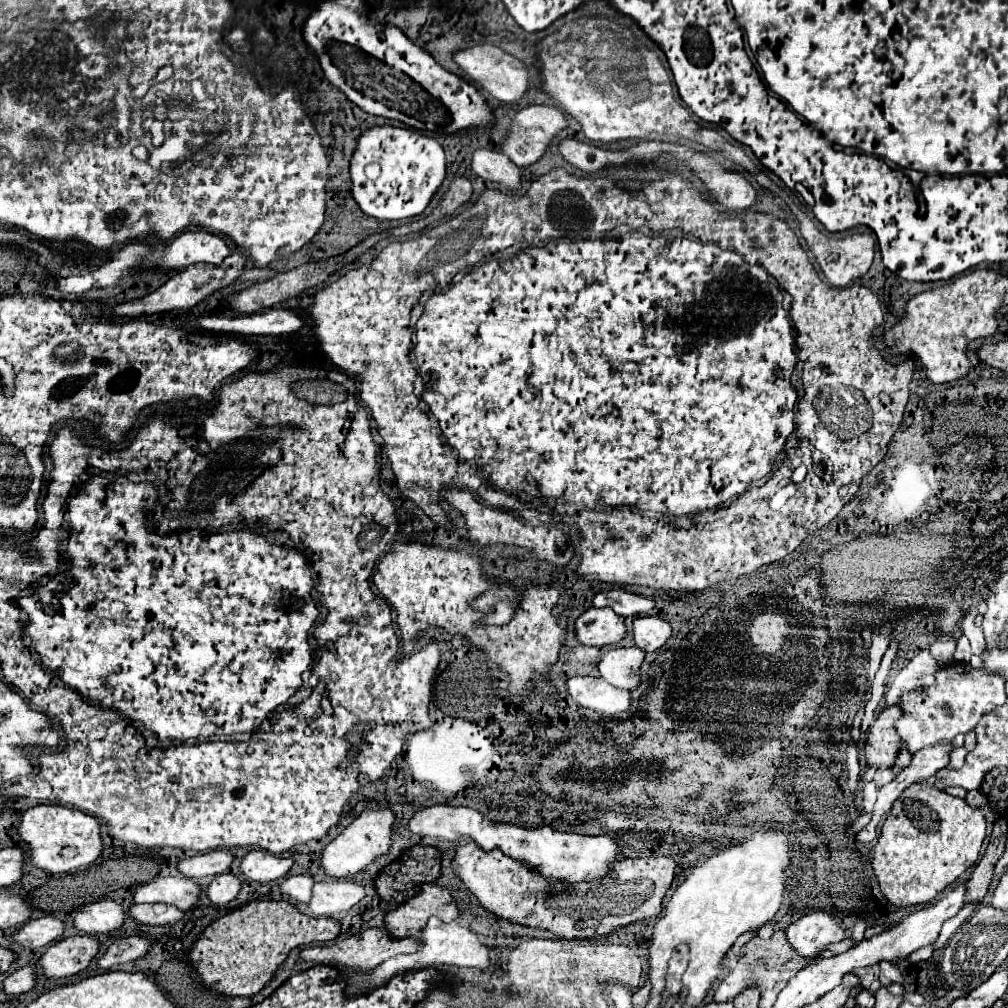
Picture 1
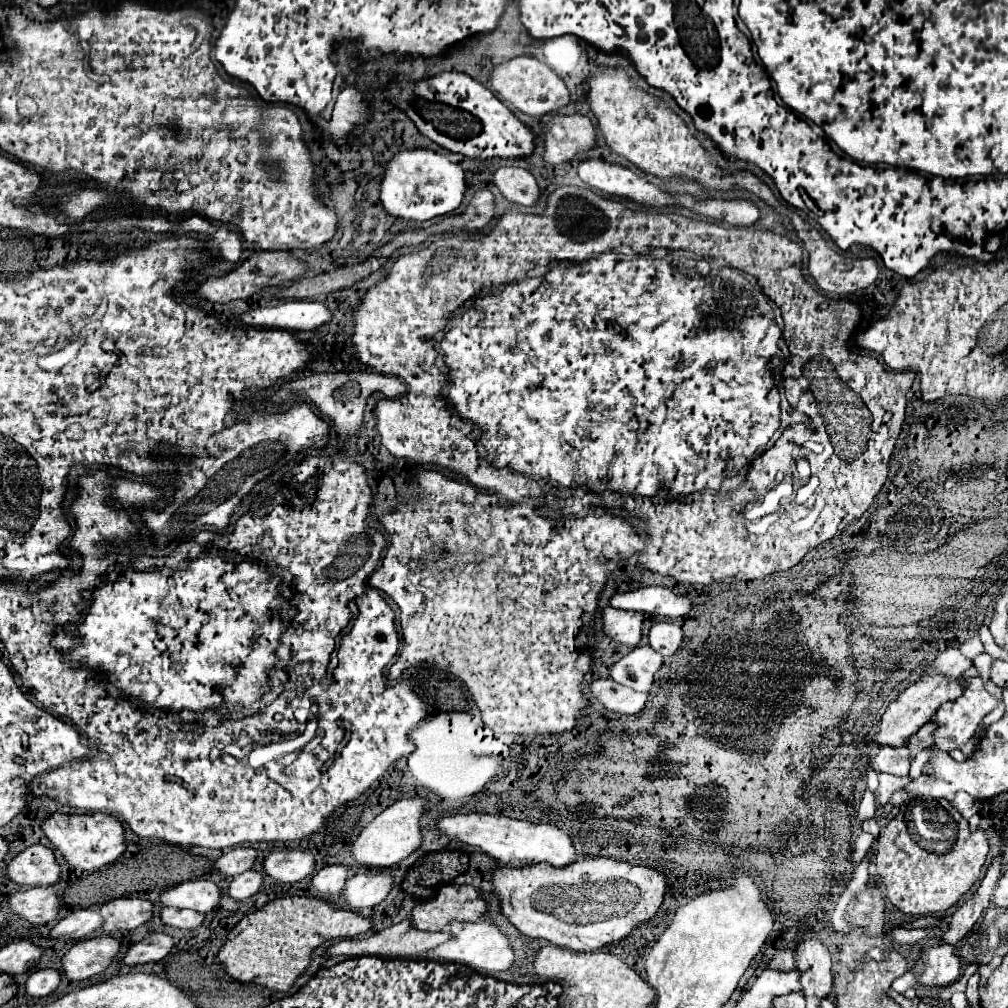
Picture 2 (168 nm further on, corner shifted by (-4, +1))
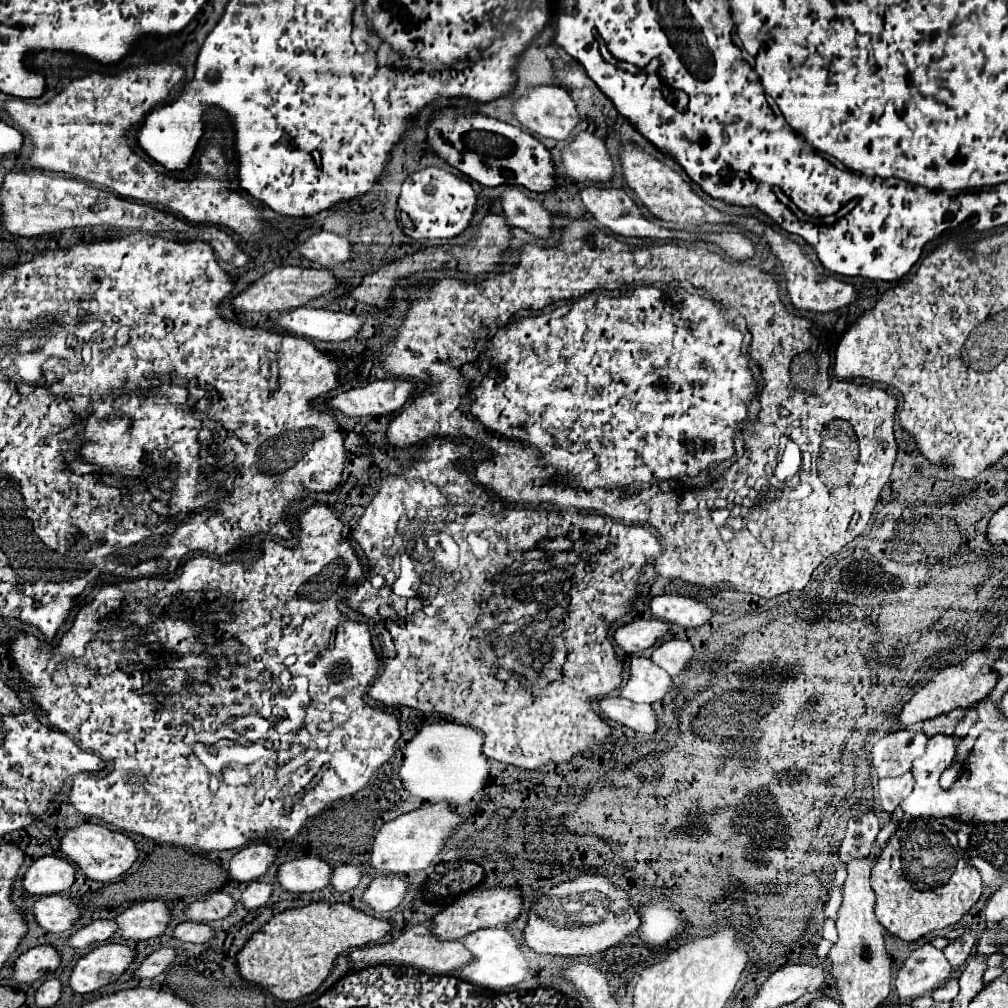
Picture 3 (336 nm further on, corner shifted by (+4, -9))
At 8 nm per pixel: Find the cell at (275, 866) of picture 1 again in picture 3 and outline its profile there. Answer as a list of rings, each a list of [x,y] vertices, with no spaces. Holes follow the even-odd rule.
[[[299,858],[277,868],[277,882],[289,892],[315,892],[329,886],[331,866],[321,858]]]

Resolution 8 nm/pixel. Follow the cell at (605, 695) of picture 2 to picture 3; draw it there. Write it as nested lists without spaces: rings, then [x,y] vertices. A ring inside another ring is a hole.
[[[605,696],[597,700],[597,708],[611,720],[629,726],[637,732],[651,734],[657,730],[657,720],[649,704],[635,704],[619,696]]]

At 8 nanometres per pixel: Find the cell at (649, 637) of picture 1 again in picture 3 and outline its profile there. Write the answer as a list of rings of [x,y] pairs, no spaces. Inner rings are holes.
[[[671,638],[671,640],[661,642],[661,644],[655,648],[651,660],[653,660],[657,666],[661,666],[667,674],[673,676],[673,674],[679,674],[679,672],[685,668],[685,664],[687,664],[687,660],[689,660],[691,656],[693,656],[693,646],[691,646],[691,642]]]

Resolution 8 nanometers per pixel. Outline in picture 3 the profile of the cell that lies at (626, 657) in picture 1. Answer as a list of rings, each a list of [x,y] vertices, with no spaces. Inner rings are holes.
[[[631,658],[629,680],[621,688],[621,696],[631,702],[653,704],[661,700],[671,686],[671,676],[655,666],[649,658]]]

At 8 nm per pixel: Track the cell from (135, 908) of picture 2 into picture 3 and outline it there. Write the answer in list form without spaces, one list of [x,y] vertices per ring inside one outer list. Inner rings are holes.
[[[145,900],[129,906],[115,918],[117,932],[121,938],[147,940],[161,936],[169,924],[171,912],[161,900]]]

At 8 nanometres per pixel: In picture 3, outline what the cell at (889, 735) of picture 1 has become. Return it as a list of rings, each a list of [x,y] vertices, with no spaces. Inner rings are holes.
[[[993,648],[989,654],[983,652],[975,652],[971,654],[967,660],[955,664],[955,666],[947,666],[945,670],[941,670],[927,686],[923,686],[903,708],[901,712],[895,716],[895,730],[901,728],[909,728],[917,722],[925,722],[931,720],[935,716],[947,714],[955,708],[969,708],[973,704],[977,704],[979,700],[983,700],[995,686],[997,682],[997,674],[991,670],[991,664],[999,658],[1001,648]]]

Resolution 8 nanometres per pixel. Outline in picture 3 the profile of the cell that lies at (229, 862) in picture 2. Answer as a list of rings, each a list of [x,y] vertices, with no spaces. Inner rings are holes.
[[[251,844],[251,846],[239,850],[231,858],[227,874],[233,880],[245,878],[245,880],[237,880],[237,882],[253,882],[265,874],[267,866],[275,860],[275,856],[277,856],[277,850],[269,848],[267,844]]]

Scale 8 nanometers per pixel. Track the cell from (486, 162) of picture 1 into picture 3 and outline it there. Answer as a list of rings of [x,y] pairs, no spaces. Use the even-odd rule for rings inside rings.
[[[505,186],[501,194],[501,206],[511,226],[519,226],[533,236],[547,238],[551,230],[551,214],[533,198],[525,196],[519,186]]]

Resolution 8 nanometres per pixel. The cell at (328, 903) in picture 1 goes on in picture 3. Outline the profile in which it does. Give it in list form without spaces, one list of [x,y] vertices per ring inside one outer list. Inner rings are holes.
[[[377,876],[363,892],[363,904],[381,914],[397,908],[407,892],[407,884],[399,876]]]

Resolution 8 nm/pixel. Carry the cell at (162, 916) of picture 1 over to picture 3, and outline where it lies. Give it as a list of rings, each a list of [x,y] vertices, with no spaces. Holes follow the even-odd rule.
[[[179,922],[173,928],[173,938],[183,940],[183,942],[207,942],[213,936],[213,930],[207,924],[199,924],[199,922]]]

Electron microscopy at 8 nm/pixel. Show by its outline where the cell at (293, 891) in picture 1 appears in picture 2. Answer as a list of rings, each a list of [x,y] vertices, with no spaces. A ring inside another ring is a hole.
[[[333,864],[333,866],[327,866],[327,868],[319,870],[313,876],[311,886],[313,886],[313,892],[317,896],[331,896],[331,894],[339,894],[343,890],[347,878],[349,878],[347,866]]]

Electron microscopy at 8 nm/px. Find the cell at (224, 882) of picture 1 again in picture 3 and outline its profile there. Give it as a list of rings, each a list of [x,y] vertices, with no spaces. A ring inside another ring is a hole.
[[[257,880],[257,882],[251,882],[251,884],[243,890],[243,894],[241,894],[241,904],[243,904],[247,910],[255,910],[255,908],[263,906],[263,904],[269,900],[271,892],[273,892],[273,886],[271,886],[271,884],[259,882],[259,880]]]

